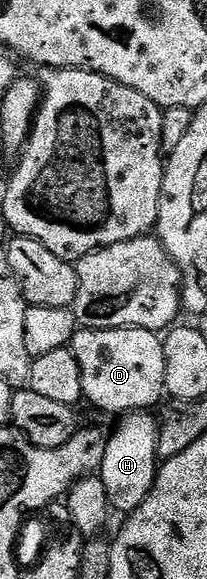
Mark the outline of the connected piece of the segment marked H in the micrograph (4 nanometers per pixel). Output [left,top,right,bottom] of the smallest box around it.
[97,411,160,514]

